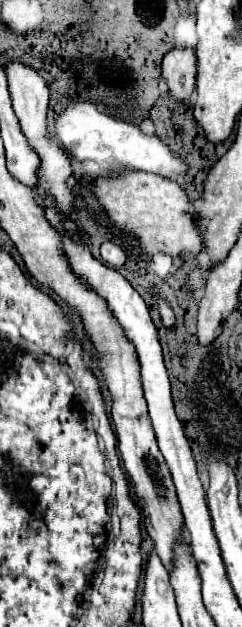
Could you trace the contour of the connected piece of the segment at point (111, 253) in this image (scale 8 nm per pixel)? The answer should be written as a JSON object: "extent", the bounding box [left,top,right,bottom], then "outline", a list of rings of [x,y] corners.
{"extent":[100,242,126,268],"outline":[[[102,242],[102,246],[100,246],[100,258],[110,268],[120,268],[126,262],[124,252],[116,244],[112,244],[112,242]]]}

